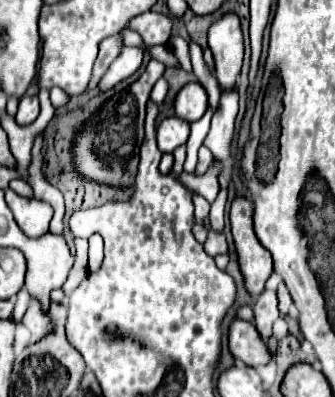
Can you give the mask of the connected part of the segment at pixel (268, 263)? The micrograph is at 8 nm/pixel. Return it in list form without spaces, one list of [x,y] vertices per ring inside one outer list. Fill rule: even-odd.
[[[236,198],[230,208],[230,230],[234,236],[234,246],[238,252],[240,272],[244,276],[244,286],[252,298],[256,298],[266,280],[272,274],[272,258],[266,248],[260,246],[254,226],[252,226],[252,202],[246,198]]]

